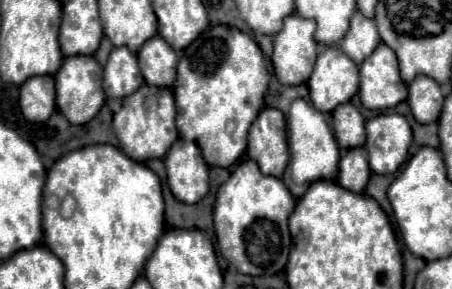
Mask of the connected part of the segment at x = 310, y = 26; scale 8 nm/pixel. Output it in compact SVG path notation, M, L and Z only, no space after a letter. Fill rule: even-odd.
M286 16L282 30L274 36L272 64L282 84L304 84L316 62L316 22L300 16Z

